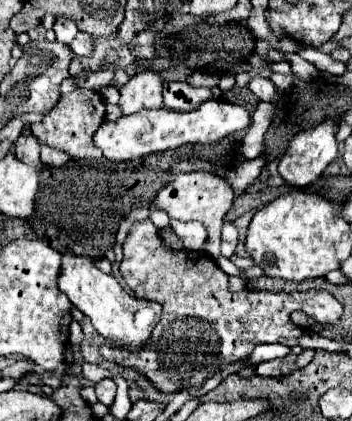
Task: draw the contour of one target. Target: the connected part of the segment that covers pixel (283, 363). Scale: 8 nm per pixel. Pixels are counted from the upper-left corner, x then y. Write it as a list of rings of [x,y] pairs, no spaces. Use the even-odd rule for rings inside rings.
[[[306,348],[300,354],[288,354],[284,358],[274,358],[274,360],[268,360],[268,362],[260,362],[256,366],[248,366],[240,374],[242,376],[252,376],[252,374],[258,374],[258,376],[286,376],[286,374],[310,364],[312,356],[314,356],[314,350]]]

